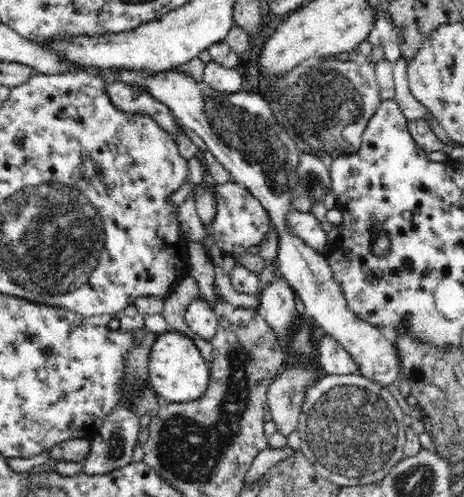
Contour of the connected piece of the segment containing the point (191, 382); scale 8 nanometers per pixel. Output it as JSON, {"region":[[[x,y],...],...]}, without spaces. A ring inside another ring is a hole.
{"region":[[[169,330],[157,337],[150,351],[147,371],[150,385],[157,397],[163,397],[173,404],[196,401],[204,395],[209,386],[208,362],[203,359],[195,342],[178,331]]]}

